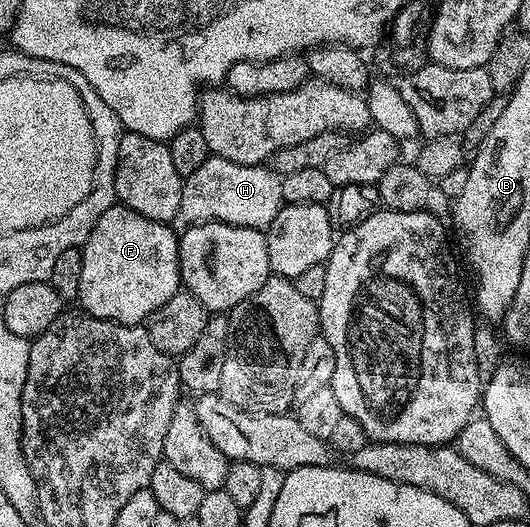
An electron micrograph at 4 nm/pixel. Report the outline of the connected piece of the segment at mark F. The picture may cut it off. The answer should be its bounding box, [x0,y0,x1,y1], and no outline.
[77,203,182,325]

